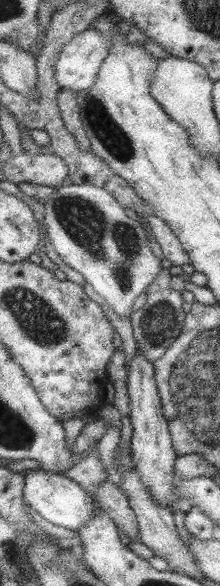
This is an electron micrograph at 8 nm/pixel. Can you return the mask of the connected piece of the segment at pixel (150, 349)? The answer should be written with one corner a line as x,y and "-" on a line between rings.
169,269
163,270
158,280
155,280
153,286
149,288
146,305
134,313
132,320
134,336
139,348
146,353
148,361
154,364
162,361
168,351
177,343
185,329
189,315
184,310
186,301
184,301
182,291
173,287
173,278
174,274
169,273

